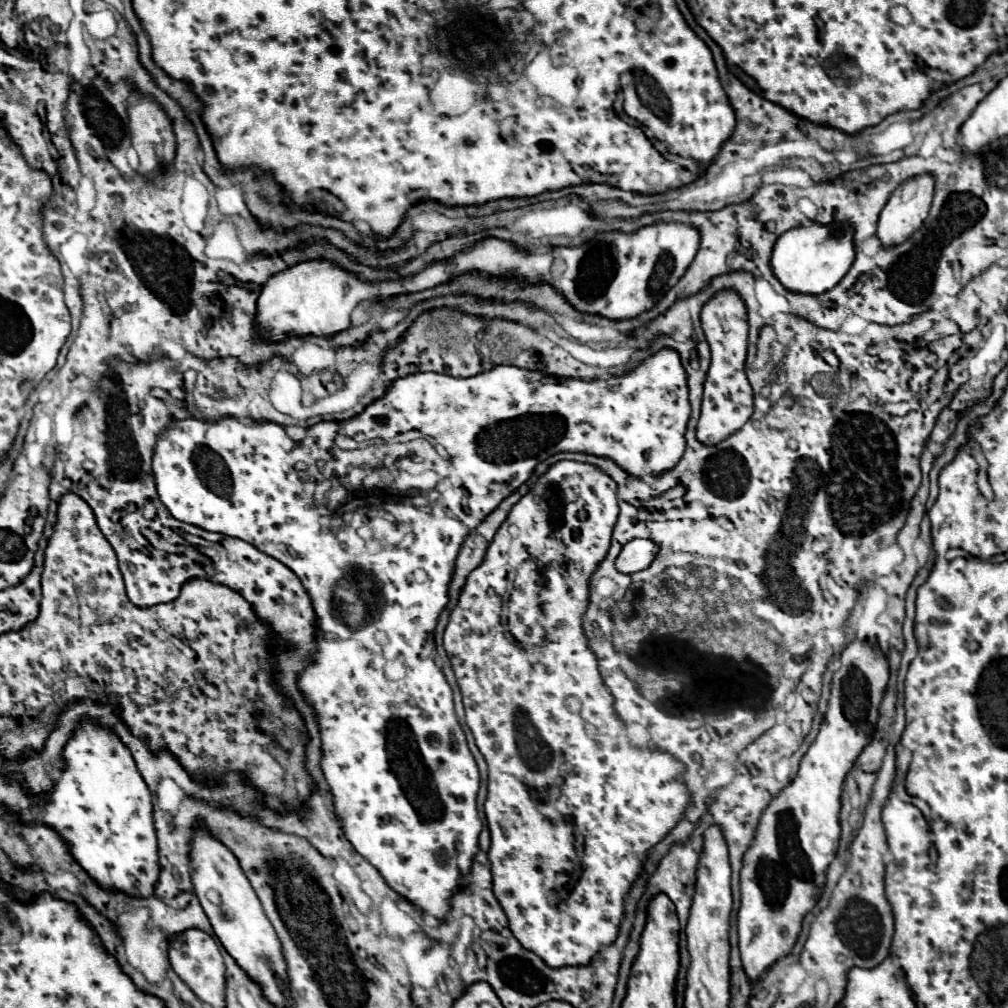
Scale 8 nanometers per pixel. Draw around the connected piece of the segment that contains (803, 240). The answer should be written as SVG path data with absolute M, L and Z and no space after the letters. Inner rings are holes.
M800 225L790 231L786 231L774 247L772 253L772 269L774 275L782 281L782 285L796 293L808 293L808 295L820 295L834 285L840 283L840 279L848 273L850 265L856 259L856 247L854 247L854 229L844 229L850 225Z

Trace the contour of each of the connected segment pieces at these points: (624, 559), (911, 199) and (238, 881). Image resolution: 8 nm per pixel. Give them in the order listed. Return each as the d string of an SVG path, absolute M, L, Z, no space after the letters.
M634 539L624 545L624 549L614 561L614 567L620 573L630 575L630 573L646 569L654 561L656 553L658 553L658 547L650 539Z
M930 173L918 175L918 177L910 177L904 183L900 183L894 193L890 195L886 207L880 213L880 221L878 221L878 239L882 241L882 245L890 247L890 245L898 245L902 241L906 241L906 237L910 237L910 233L914 233L914 229L918 229L918 225L922 225L922 221L928 217L932 199L934 199L934 177Z
M198 827L194 829L190 841L190 861L194 865L194 893L200 905L204 907L216 937L226 947L226 951L238 961L238 965L246 969L246 973L250 973L250 977L254 977L254 981L262 985L262 991L266 993L268 1001L274 1001L274 1005L286 1005L288 985L282 983L286 981L282 945L234 853L222 841L214 839L206 831L206 827Z

